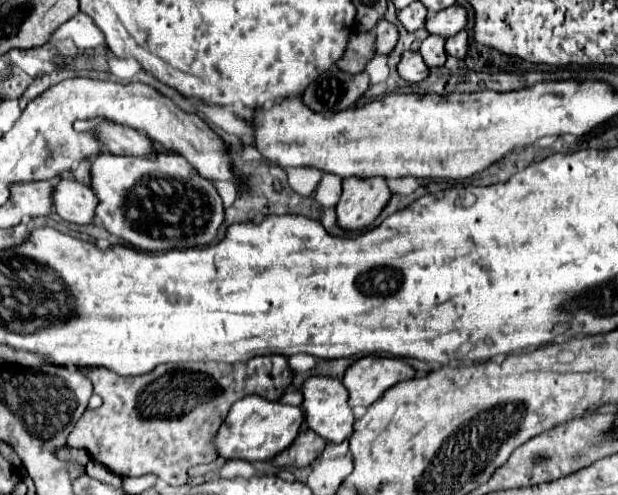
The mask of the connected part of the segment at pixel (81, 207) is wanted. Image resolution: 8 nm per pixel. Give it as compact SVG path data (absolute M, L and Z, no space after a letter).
M160 152L154 160L140 156L98 154L90 158L90 186L62 178L54 186L54 210L60 218L90 224L96 216L104 228L144 252L168 252L210 244L224 222L224 206L214 184L198 174L180 154Z

